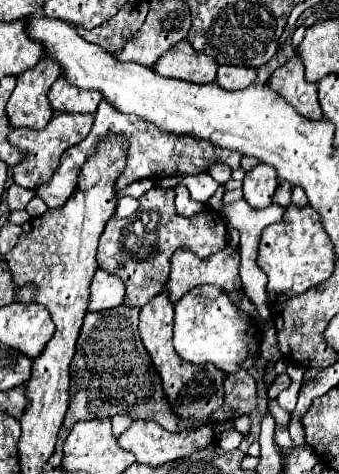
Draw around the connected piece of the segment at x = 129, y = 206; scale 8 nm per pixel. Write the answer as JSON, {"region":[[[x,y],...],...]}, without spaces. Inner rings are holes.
{"region":[[[125,196],[125,198],[119,198],[119,204],[117,204],[117,212],[115,214],[119,218],[127,218],[127,216],[133,216],[137,212],[137,208],[139,208],[139,200],[133,200],[133,198]]]}

